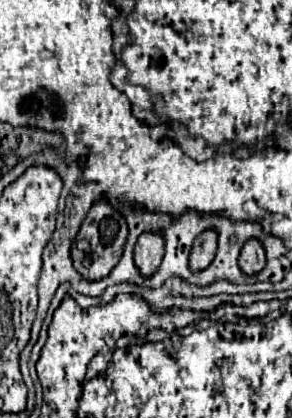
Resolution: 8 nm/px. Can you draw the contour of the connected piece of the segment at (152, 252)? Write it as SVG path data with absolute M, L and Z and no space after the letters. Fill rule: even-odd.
M142 233L134 247L134 263L144 277L154 275L158 271L164 257L164 239L160 235Z

